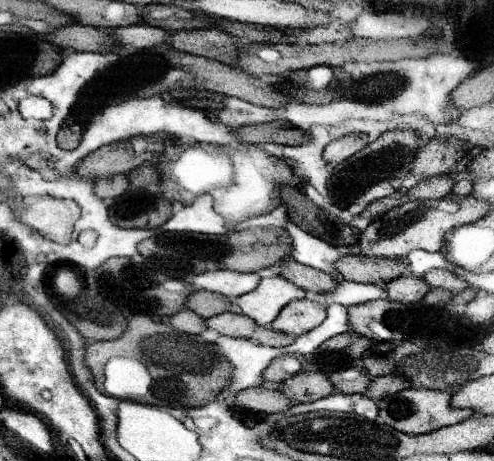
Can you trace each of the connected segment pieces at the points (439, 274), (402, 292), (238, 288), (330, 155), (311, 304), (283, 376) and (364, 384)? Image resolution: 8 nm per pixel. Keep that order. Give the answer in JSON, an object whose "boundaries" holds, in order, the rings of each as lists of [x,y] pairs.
{"boundaries":[[[[431,270],[431,272],[425,274],[425,280],[433,288],[445,288],[445,290],[451,290],[453,294],[467,288],[467,282],[463,278],[459,278],[459,276],[455,276],[453,272],[449,272],[449,270]]],[[[401,276],[391,280],[387,286],[387,298],[397,300],[403,304],[417,304],[419,300],[425,298],[425,294],[431,290],[429,284],[425,284],[423,278],[417,276]]],[[[213,270],[213,272],[197,274],[191,284],[195,290],[211,290],[227,298],[237,298],[237,296],[243,296],[245,292],[253,292],[253,288],[257,288],[257,282],[261,282],[259,274]]],[[[347,134],[339,140],[333,140],[327,148],[325,148],[325,160],[327,162],[343,162],[349,156],[357,154],[361,148],[365,148],[367,144],[367,136],[365,134]]],[[[303,298],[303,300],[295,300],[293,304],[287,304],[271,326],[279,332],[289,332],[293,336],[301,336],[301,334],[317,328],[325,320],[325,316],[327,316],[325,306],[317,304],[315,300]]],[[[287,354],[287,356],[279,356],[279,358],[275,358],[271,364],[269,364],[269,368],[265,370],[265,380],[267,382],[277,382],[277,384],[281,384],[281,382],[285,382],[289,376],[295,376],[297,372],[303,372],[303,362],[301,362],[301,358],[299,356],[291,356],[291,354]]],[[[349,368],[349,370],[339,370],[339,372],[333,372],[331,376],[331,382],[335,384],[337,392],[345,392],[345,394],[365,394],[373,376],[365,370],[365,368]]]]}

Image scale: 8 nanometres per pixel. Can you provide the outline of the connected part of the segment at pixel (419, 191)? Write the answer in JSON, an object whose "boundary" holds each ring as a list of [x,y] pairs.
{"boundary":[[[435,176],[435,178],[427,178],[423,182],[419,182],[415,188],[409,190],[409,196],[411,198],[417,198],[417,200],[425,200],[425,198],[443,198],[443,196],[449,196],[451,190],[453,190],[453,176]]]}

